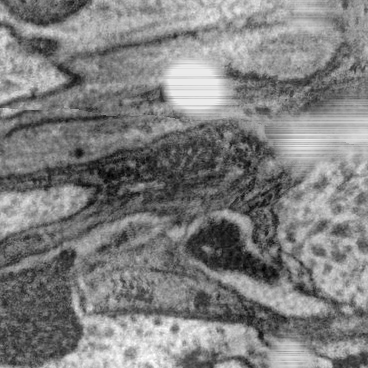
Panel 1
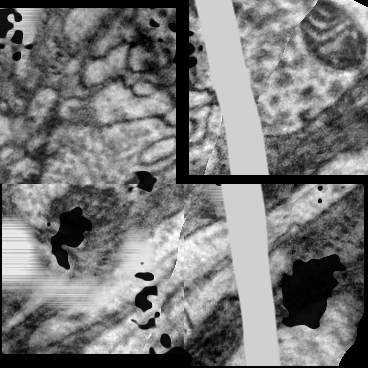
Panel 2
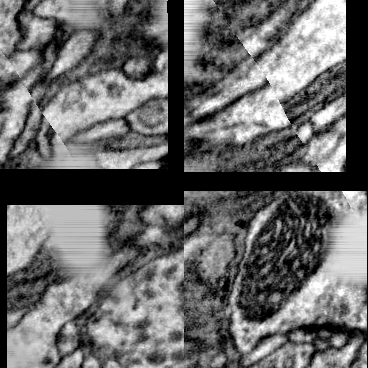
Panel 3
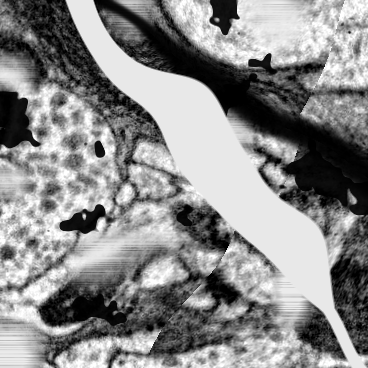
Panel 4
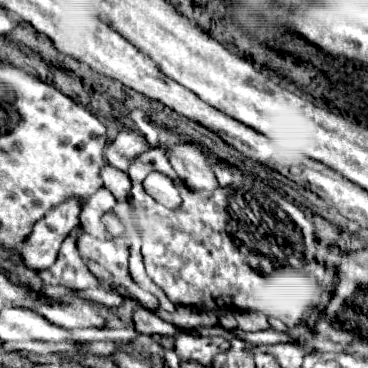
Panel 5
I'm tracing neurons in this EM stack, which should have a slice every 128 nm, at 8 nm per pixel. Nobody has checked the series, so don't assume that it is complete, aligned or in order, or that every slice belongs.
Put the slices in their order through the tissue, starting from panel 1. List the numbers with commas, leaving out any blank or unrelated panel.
1, 4, 2, 5, 3

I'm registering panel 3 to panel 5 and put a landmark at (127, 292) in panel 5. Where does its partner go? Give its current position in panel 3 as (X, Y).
(33, 82)

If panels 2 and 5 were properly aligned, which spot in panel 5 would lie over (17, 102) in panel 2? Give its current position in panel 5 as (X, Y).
(166, 340)

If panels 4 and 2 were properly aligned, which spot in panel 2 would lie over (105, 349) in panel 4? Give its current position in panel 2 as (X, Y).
(29, 56)

